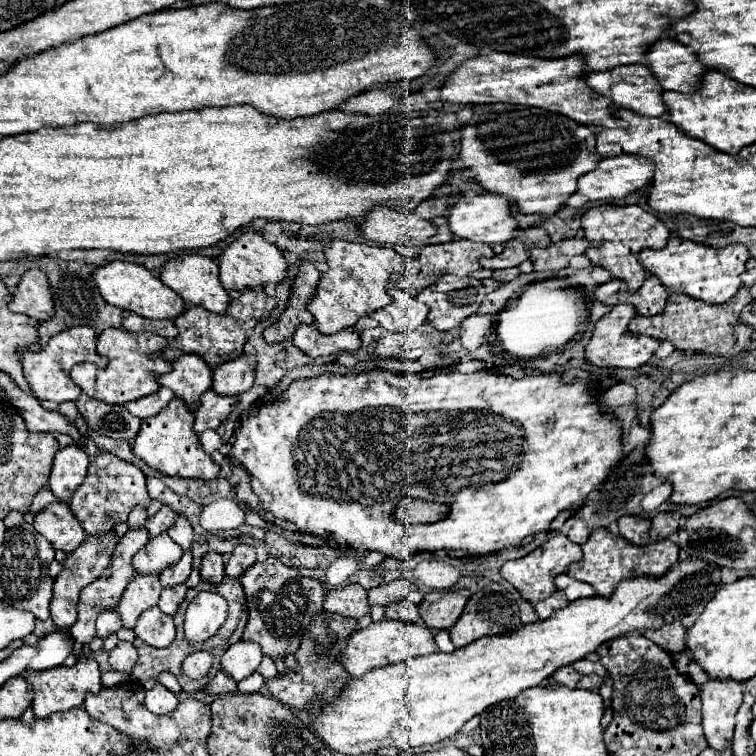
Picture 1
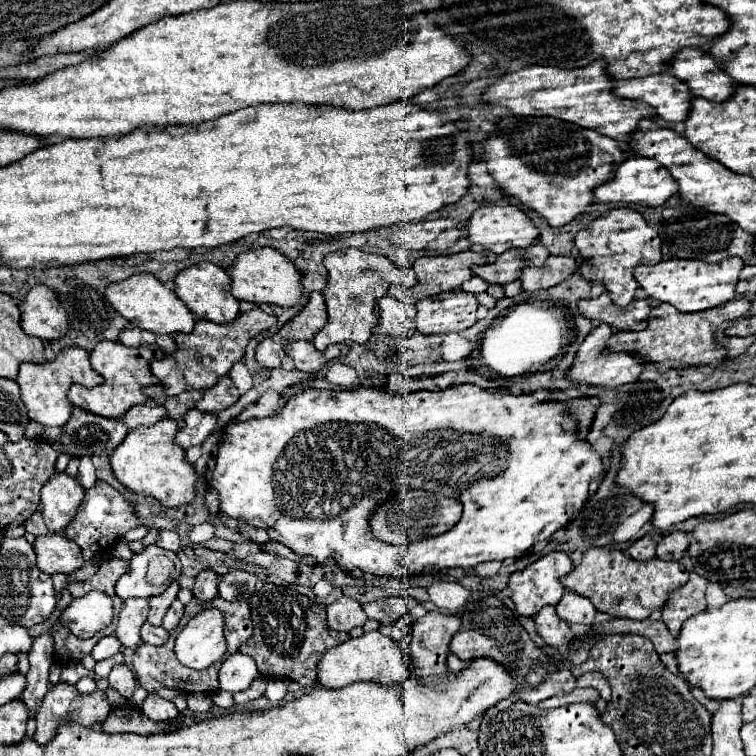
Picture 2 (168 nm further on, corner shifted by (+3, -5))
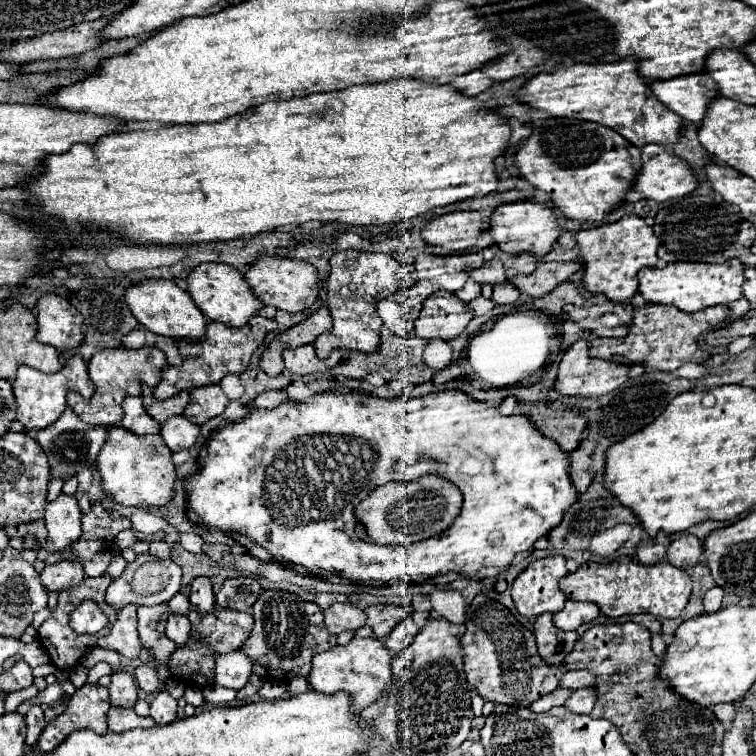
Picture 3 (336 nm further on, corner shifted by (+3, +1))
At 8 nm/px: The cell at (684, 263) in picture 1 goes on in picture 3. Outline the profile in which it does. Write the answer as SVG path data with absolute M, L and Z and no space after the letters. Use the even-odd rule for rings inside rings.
M730 258L722 264L704 264L704 262L674 262L664 268L642 268L638 272L640 294L646 302L656 304L674 304L684 312L698 312L716 304L730 304L742 298L744 266L738 258Z

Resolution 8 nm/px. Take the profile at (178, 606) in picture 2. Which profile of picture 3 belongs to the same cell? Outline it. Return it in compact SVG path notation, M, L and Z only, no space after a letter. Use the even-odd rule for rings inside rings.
M168 614L166 634L176 644L184 644L188 640L188 632L190 632L190 622L188 622L188 618L184 614Z

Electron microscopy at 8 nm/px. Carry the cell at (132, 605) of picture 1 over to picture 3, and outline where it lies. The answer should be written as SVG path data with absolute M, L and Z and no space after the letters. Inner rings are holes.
M134 604L124 606L118 612L118 620L110 628L110 634L100 638L100 642L96 642L96 646L112 648L112 650L124 654L126 658L136 658L142 648L138 628L136 628L136 610L138 608Z

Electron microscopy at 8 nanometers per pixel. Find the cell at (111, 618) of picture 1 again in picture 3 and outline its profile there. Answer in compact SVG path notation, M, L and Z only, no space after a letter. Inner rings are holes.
M92 647L83 658L81 665L89 670L99 662L108 662L108 664L112 666L112 670L114 670L114 672L120 669L119 654L114 652L114 650L99 647Z

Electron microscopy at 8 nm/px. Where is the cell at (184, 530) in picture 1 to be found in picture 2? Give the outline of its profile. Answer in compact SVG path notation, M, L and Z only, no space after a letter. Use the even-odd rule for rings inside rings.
M162 530L158 534L158 540L156 540L156 546L164 548L164 550L170 550L170 552L178 552L180 548L180 538L174 530Z

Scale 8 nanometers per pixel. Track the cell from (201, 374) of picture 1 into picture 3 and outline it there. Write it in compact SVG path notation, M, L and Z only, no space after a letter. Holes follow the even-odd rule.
M144 384L144 386L142 386L142 398L144 398L144 406L146 406L148 414L150 414L152 418L156 418L158 422L166 422L168 418L184 412L184 406L186 406L188 400L190 400L190 392L188 392L188 390L182 390L182 392L178 392L176 396L160 402L160 400L154 398L152 388Z

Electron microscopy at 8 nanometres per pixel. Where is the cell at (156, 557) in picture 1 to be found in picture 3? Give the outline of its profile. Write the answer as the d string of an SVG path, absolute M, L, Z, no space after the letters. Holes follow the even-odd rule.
M140 554L136 556L134 562L126 564L124 572L120 578L116 578L108 590L106 590L106 602L114 608L122 608L126 604L136 604L136 606L142 606L142 604L162 604L162 602L168 602L178 590L180 590L180 566L174 564L172 560L160 560L152 554Z

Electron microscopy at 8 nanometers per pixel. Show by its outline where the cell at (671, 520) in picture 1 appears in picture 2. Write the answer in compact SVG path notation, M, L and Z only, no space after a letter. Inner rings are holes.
M672 532L664 536L658 544L658 558L680 562L688 550L688 534L686 532Z

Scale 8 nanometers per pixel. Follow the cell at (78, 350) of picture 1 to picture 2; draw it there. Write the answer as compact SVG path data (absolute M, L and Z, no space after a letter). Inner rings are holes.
M64 348L52 362L44 364L20 364L20 372L16 378L20 386L20 398L28 410L28 418L42 426L64 426L72 414L72 404L66 398L66 392L72 384L82 386L98 386L102 384L102 376L90 366L88 352L82 348Z

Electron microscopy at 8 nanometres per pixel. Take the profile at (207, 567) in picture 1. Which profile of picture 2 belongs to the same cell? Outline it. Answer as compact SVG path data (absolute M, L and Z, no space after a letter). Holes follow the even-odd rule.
M204 570L196 576L196 584L192 588L194 598L202 604L208 600L214 600L218 594L218 576L212 570Z

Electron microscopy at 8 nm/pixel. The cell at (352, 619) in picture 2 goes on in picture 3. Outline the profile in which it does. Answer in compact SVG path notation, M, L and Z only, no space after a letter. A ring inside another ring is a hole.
M334 602L328 610L324 610L326 628L332 634L340 634L344 630L356 630L366 624L366 612L356 608L354 604Z

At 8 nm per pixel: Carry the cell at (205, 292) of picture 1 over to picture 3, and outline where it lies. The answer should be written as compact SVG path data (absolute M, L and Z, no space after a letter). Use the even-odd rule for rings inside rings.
M204 262L198 264L186 278L188 282L188 294L192 296L194 304L202 310L202 314L214 322L222 322L226 326L244 326L252 314L262 308L260 300L254 298L248 284L244 282L244 276L232 268L230 264L216 264L216 262Z

